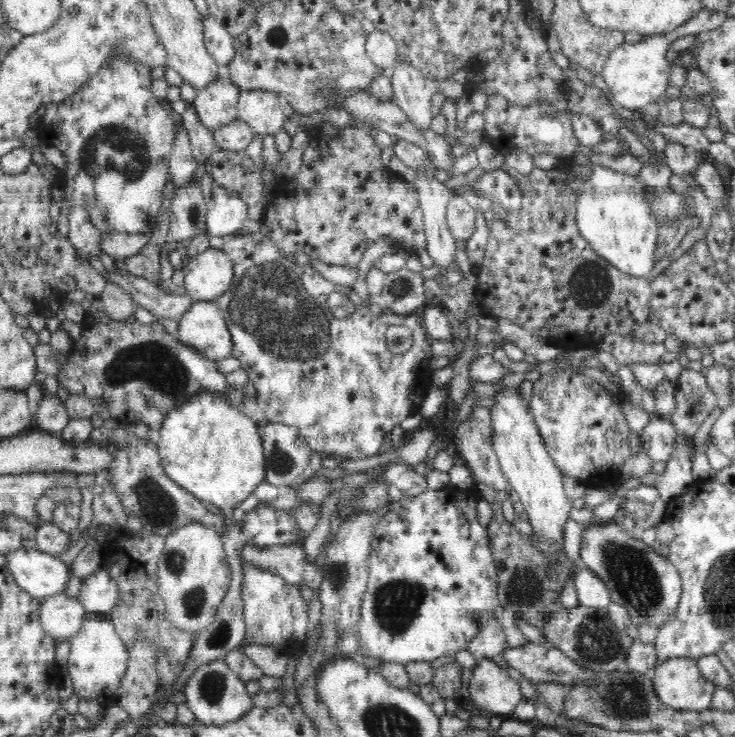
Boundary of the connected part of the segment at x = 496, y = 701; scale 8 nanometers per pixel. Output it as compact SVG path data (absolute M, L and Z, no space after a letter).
M488 657L478 658L468 685L476 708L494 716L510 716L524 699L520 684Z

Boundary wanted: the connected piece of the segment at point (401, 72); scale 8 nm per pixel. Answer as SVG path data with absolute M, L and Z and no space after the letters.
M401 58L388 74L394 92L394 101L404 114L414 123L416 130L424 132L430 128L434 118L432 114L432 96L436 92L446 92L446 82L426 79L422 73Z

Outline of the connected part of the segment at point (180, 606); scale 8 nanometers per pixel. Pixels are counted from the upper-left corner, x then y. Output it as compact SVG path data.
M188 522L165 537L165 549L157 565L159 592L168 620L175 628L197 636L214 622L216 610L222 604L232 580L222 536L215 528Z

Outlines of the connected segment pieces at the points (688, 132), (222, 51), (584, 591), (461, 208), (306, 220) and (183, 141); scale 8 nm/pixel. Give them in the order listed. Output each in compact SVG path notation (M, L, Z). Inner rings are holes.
M658 122L653 126L653 129L660 132L667 142L680 143L680 146L687 146L699 153L705 153L710 144L710 140L704 135L702 128L690 126L685 122L679 125Z
M214 16L202 18L204 44L207 51L223 70L230 65L236 52L233 36L226 31L223 24L218 22Z
M582 566L575 574L573 581L580 605L592 608L604 608L612 603L610 593L608 593L604 586L604 581L601 581L597 577L597 574L588 569L588 567Z
M452 196L447 204L446 220L452 236L465 241L475 231L476 211L461 196Z
M353 125L338 130L336 136L328 136L316 126L308 130L310 138L309 147L303 154L302 167L292 180L292 186L288 186L288 194L280 194L280 198L274 198L274 202L267 203L265 213L260 219L261 233L268 237L284 255L292 256L296 252L304 252L312 260L326 262L326 264L334 266L357 266L358 262L362 260L364 251L372 242L376 242L380 238L388 238L388 236L397 240L398 243L403 243L405 250L408 250L410 253L416 248L418 250L420 248L426 249L423 210L420 208L418 191L412 184L405 182L396 175L389 173L387 169L384 169L382 159L380 159L382 158L382 148L374 143L372 133Z
M182 124L176 125L176 138L174 138L172 150L169 176L175 188L182 188L184 184L190 184L192 180L196 180L194 172L199 166L199 163L192 157L189 133Z

